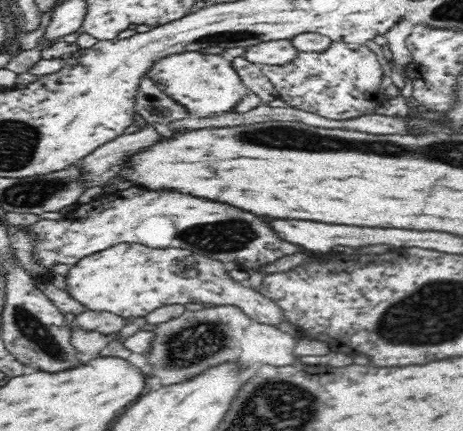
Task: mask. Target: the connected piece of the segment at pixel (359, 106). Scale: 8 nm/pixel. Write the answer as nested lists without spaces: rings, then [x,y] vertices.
[[[332,41],[327,49],[320,52],[298,51],[294,60],[288,64],[261,65],[260,67],[280,93],[280,98],[288,102],[290,107],[312,114],[316,113],[330,120],[348,120],[374,114],[374,109],[383,105],[386,100],[386,95],[380,90],[380,84],[384,78],[382,66],[378,62],[376,53],[366,45]]]

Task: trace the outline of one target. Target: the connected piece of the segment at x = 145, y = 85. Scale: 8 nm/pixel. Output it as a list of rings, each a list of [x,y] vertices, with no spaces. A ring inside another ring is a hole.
[[[146,73],[139,82],[135,98],[135,110],[148,125],[170,124],[178,119],[192,117],[192,114],[167,94]]]

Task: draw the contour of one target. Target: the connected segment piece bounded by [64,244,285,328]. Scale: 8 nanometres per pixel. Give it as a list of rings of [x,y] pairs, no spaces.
[[[118,244],[94,256],[82,257],[70,266],[65,277],[66,292],[82,303],[85,310],[112,312],[124,319],[145,317],[162,306],[187,302],[210,302],[215,306],[234,306],[252,320],[278,326],[285,317],[273,300],[266,298],[246,283],[239,283],[228,275],[222,261],[194,254],[184,248],[146,248],[142,244]]]

